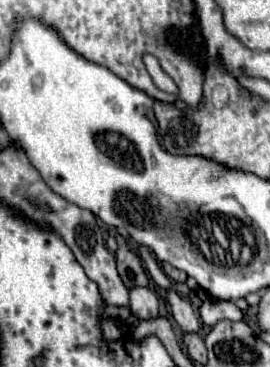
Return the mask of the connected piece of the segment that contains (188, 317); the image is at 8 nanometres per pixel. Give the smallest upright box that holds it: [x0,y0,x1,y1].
[168,291,200,333]

